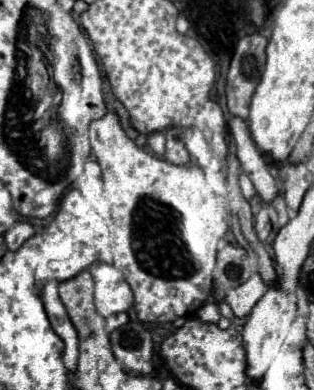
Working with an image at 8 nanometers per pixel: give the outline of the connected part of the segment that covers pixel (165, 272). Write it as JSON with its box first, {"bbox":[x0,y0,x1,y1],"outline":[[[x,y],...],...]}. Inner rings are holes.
{"bbox":[89,111,229,323],"outline":[[[107,111],[101,119],[91,121],[91,125],[89,125],[89,143],[91,143],[93,155],[97,157],[97,161],[99,161],[99,165],[101,165],[103,187],[105,187],[105,193],[107,193],[107,201],[109,201],[109,205],[111,205],[111,219],[103,219],[103,221],[107,223],[107,227],[109,227],[109,247],[111,247],[111,255],[113,255],[113,263],[111,264],[115,265],[115,267],[123,273],[125,281],[129,283],[129,287],[131,287],[131,291],[133,291],[133,295],[135,295],[135,305],[133,305],[135,315],[137,315],[137,309],[139,309],[139,321],[143,321],[143,323],[171,323],[171,321],[175,321],[175,319],[179,319],[179,317],[189,317],[189,315],[193,315],[193,313],[201,307],[201,303],[207,299],[207,295],[211,293],[211,273],[213,273],[215,259],[217,259],[217,245],[219,245],[219,241],[225,237],[225,233],[227,233],[227,229],[229,229],[229,221],[227,221],[229,209],[227,209],[225,197],[217,195],[217,193],[209,187],[203,169],[201,169],[195,161],[191,161],[189,165],[181,165],[181,167],[179,167],[179,165],[167,163],[167,161],[161,159],[161,157],[149,155],[145,149],[137,147],[137,145],[125,135],[125,131],[123,131],[123,127],[121,127],[119,117],[117,117],[115,111]]]}

